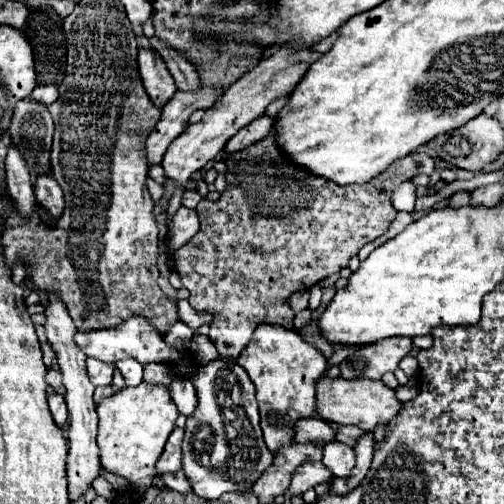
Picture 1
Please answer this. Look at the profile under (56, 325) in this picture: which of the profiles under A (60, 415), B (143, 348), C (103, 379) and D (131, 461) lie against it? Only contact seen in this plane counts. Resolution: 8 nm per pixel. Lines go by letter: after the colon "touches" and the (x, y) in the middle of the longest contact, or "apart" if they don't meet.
A: touches (66, 406)
B: touches (77, 345)
C: touches (87, 373)
D: touches (96, 435)

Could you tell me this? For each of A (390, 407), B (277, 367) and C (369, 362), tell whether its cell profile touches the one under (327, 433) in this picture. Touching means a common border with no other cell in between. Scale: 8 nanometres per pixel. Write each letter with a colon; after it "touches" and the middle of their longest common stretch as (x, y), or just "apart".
A: touches (326, 419)
B: touches (296, 425)
C: apart

